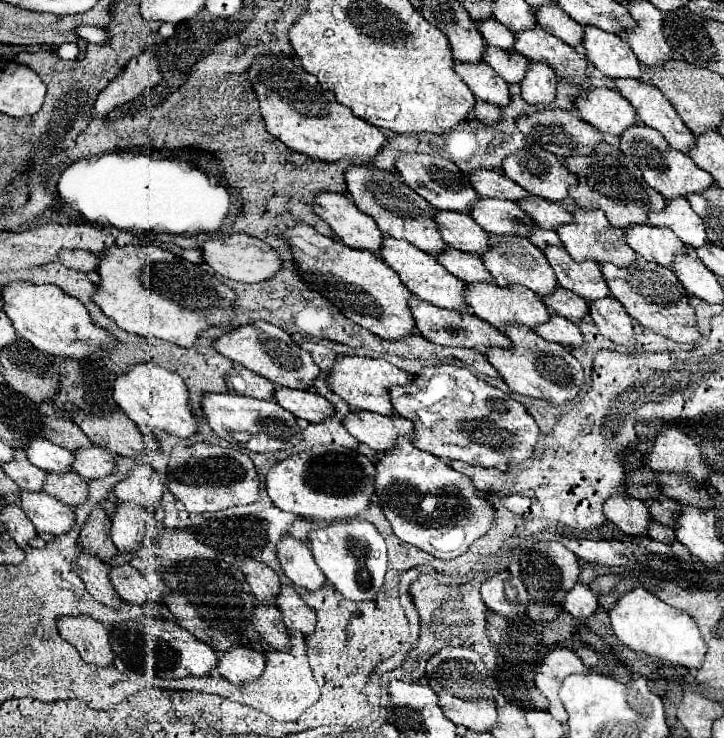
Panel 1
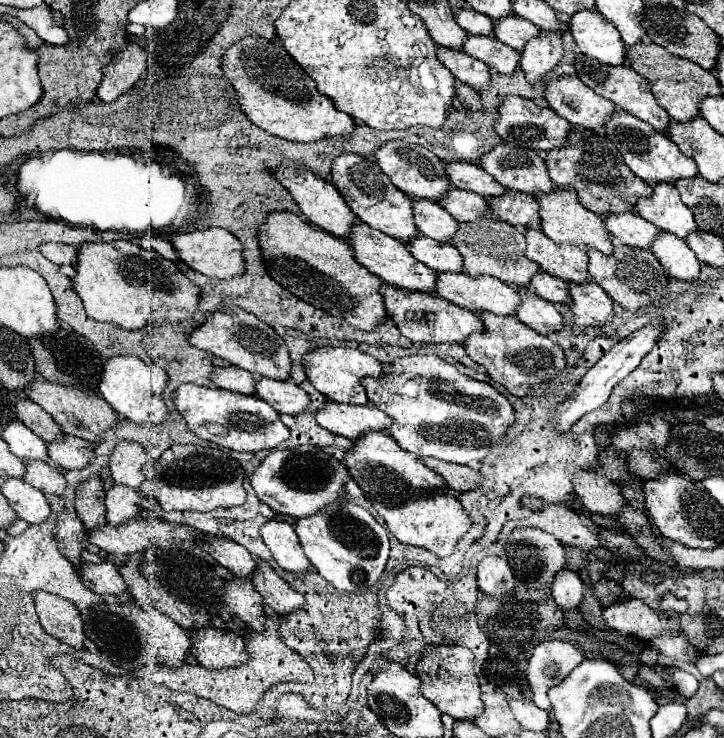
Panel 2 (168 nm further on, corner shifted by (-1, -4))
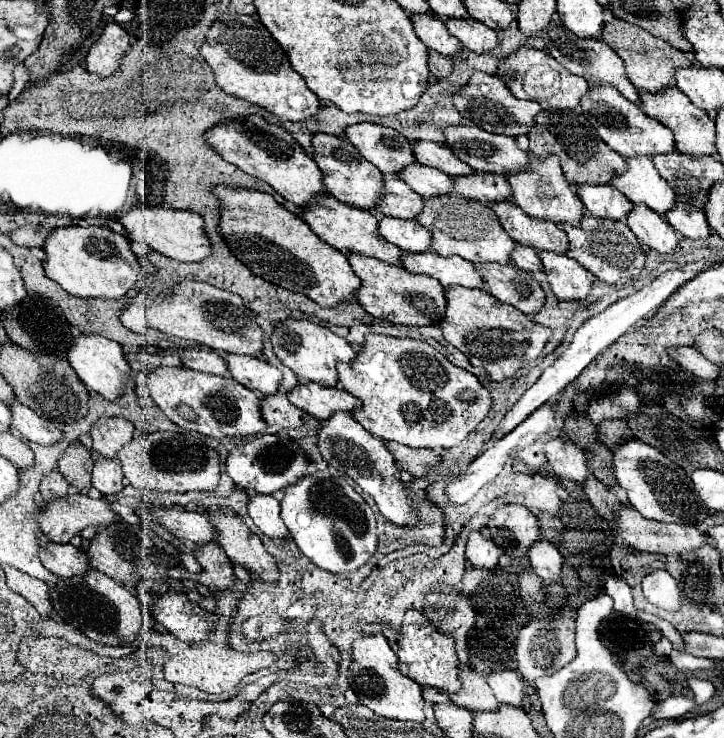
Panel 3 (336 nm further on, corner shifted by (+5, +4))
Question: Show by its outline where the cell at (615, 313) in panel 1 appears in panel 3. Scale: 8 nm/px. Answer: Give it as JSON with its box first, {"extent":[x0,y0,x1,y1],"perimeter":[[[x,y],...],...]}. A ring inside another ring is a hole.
{"extent":[541,253,591,301],"perimeter":[[[541,253],[541,261],[545,267],[547,281],[561,301],[583,301],[591,291],[591,277],[589,273],[571,257],[567,255],[553,255]]]}

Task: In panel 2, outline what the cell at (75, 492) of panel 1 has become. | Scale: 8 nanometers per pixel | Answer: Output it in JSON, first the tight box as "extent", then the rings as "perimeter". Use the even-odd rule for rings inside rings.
{"extent":[23,459,67,495],"perimeter":[[[25,459],[23,463],[25,463],[23,479],[29,485],[33,485],[39,491],[43,491],[45,495],[61,495],[65,491],[67,481],[57,471],[57,467],[47,465],[45,461],[27,461]]]}

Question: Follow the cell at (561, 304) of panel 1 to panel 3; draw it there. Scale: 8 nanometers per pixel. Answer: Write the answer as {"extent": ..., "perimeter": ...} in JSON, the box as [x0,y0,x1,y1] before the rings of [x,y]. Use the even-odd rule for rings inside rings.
{"extent":[513,245,543,273],"perimeter":[[[517,245],[517,251],[513,253],[513,263],[527,271],[527,273],[543,273],[543,263],[541,263],[541,257],[539,257],[539,251],[533,249],[533,247],[523,247],[523,245]]]}

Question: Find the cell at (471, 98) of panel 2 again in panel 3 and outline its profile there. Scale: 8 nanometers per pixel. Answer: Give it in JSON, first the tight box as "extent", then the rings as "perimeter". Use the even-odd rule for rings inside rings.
{"extent":[429,51,453,79],"perimeter":[[[429,51],[429,69],[437,79],[447,79],[453,73],[453,63],[447,61],[443,55]]]}

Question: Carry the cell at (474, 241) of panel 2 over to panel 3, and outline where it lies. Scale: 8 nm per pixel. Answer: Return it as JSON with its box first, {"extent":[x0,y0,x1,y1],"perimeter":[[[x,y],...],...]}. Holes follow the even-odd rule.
{"extent":[417,195,515,263],"perimeter":[[[441,195],[439,199],[425,199],[425,211],[417,221],[431,231],[433,249],[439,255],[459,255],[471,263],[509,263],[515,251],[515,241],[501,227],[495,211],[479,201],[461,195]]]}

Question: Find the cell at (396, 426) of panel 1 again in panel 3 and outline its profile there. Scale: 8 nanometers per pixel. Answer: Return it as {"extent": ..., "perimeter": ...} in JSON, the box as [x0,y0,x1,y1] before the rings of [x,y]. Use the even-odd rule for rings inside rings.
{"extent":[289,383,363,421],"perimeter":[[[317,383],[299,385],[289,393],[289,401],[303,409],[305,413],[313,415],[319,421],[327,421],[337,411],[353,413],[363,403],[339,387],[321,387]]]}

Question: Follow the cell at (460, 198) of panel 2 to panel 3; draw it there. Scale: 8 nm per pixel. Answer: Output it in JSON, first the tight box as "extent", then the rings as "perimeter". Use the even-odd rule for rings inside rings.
{"extent":[401,163,453,197],"perimeter":[[[419,163],[417,167],[409,167],[409,171],[401,175],[401,179],[405,179],[405,183],[423,197],[439,197],[453,193],[453,177]]]}

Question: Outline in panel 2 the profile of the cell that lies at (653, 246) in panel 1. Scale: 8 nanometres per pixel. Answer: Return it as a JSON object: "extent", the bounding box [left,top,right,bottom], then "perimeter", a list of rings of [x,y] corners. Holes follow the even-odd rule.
{"extent":[603,211,659,251],"perimeter":[[[625,211],[621,215],[603,215],[603,223],[617,241],[647,251],[651,251],[651,243],[659,235],[659,229],[635,211]]]}

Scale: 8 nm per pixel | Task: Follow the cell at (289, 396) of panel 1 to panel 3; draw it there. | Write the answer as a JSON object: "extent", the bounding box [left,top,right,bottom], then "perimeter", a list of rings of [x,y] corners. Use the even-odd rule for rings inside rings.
{"extent":[225,355,281,397],"perimeter":[[[225,355],[227,367],[231,377],[245,385],[247,389],[259,393],[261,397],[267,395],[277,395],[279,393],[279,385],[281,385],[281,371],[273,365],[269,365],[263,359],[257,357],[239,357],[239,355]]]}

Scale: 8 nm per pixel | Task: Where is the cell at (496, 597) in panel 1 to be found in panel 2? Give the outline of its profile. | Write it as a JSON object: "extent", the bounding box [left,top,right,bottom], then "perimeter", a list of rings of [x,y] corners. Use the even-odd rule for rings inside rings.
{"extent":[477,557,515,597],"perimeter":[[[485,557],[477,565],[477,583],[483,593],[493,595],[493,597],[503,597],[513,591],[515,577],[505,559]]]}

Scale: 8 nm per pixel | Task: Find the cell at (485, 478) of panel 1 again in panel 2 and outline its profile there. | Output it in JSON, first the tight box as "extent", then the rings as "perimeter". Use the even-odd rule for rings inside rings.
{"extent":[419,457,481,493],"perimeter":[[[419,457],[419,461],[427,465],[431,471],[435,471],[455,491],[461,491],[461,493],[471,491],[481,483],[481,475],[475,469],[469,469],[465,465],[447,463],[447,461],[433,459],[433,457]]]}

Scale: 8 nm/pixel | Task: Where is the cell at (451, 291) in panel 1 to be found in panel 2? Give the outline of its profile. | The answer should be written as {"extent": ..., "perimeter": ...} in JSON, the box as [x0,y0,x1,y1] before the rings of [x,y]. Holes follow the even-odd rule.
{"extent":[347,221,437,293],"perimeter":[[[355,221],[351,227],[351,233],[347,235],[347,243],[353,251],[353,257],[357,263],[361,263],[367,271],[371,271],[373,275],[381,277],[385,283],[393,285],[393,287],[401,287],[401,289],[409,289],[409,291],[425,291],[425,293],[433,293],[435,291],[435,279],[437,273],[431,271],[427,265],[419,263],[415,257],[409,255],[407,247],[385,235],[383,231],[377,231],[369,225],[363,225],[363,221]]]}

